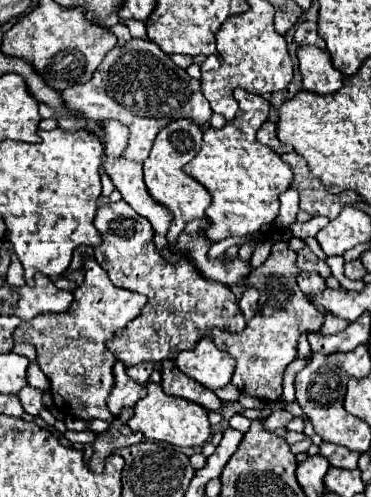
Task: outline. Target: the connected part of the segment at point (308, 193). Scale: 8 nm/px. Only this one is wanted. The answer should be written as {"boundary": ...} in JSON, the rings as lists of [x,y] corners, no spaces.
{"boundary":[[[288,152],[288,154],[282,154],[282,160],[294,172],[292,188],[300,192],[300,210],[310,212],[312,216],[328,216],[332,220],[342,212],[346,204],[352,204],[354,200],[352,192],[342,192],[336,196],[330,194],[324,188],[324,184],[308,170],[308,164],[300,154]]]}

